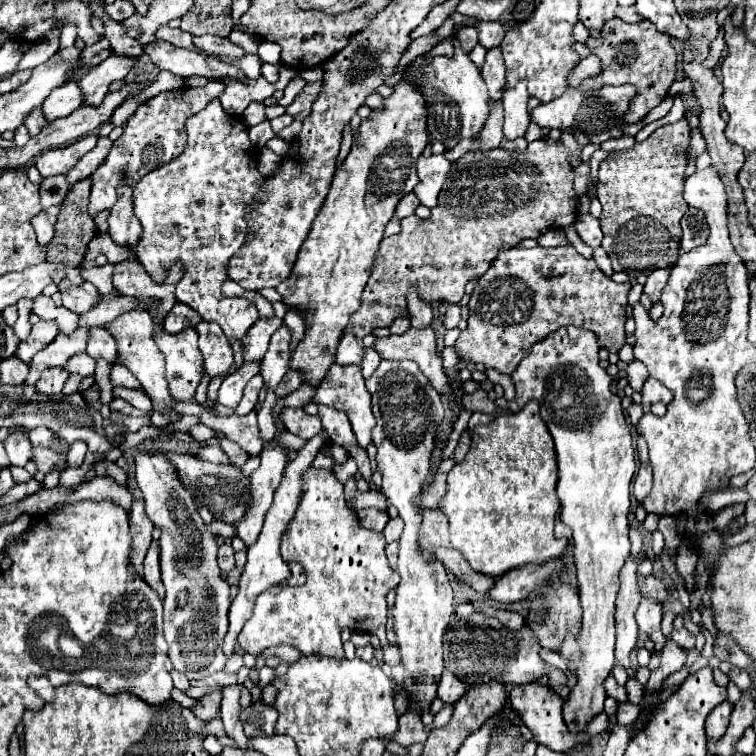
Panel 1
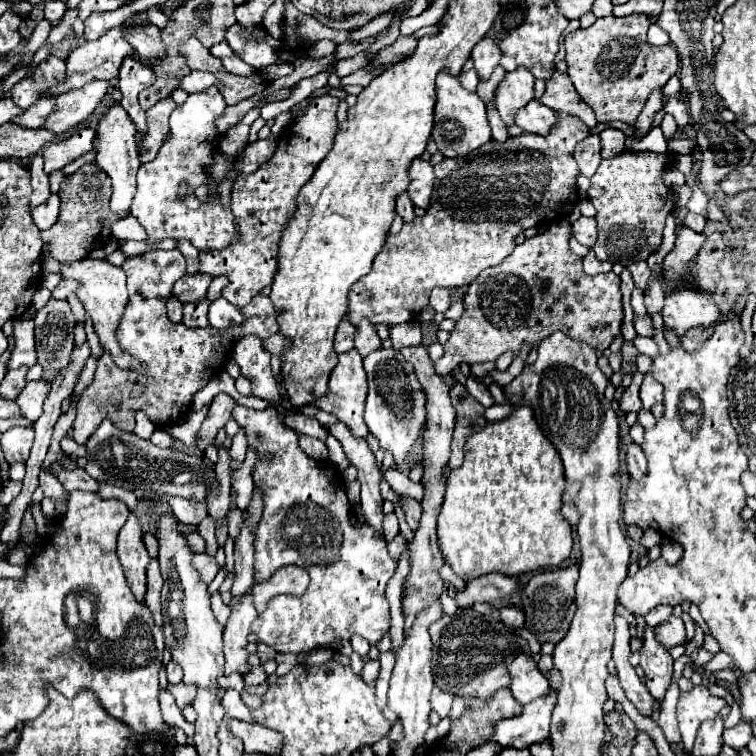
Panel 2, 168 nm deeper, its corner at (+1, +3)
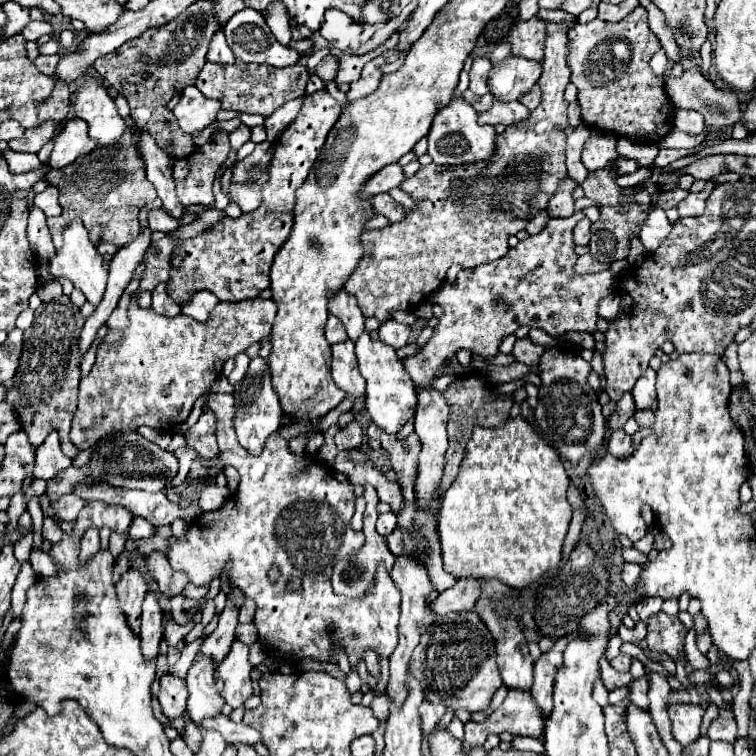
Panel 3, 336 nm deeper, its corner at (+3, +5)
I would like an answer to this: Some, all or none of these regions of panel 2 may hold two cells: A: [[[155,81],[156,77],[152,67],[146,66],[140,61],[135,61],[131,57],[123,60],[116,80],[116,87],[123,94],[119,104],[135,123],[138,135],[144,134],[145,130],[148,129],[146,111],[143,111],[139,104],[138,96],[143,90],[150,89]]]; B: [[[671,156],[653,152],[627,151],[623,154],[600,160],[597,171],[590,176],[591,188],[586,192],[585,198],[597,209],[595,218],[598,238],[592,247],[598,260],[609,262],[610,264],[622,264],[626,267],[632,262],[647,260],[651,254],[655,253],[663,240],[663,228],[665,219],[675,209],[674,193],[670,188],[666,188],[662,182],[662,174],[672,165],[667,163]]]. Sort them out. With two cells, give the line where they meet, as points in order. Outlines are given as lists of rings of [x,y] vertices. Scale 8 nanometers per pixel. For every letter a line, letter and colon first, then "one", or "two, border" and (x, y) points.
A: one
B: one

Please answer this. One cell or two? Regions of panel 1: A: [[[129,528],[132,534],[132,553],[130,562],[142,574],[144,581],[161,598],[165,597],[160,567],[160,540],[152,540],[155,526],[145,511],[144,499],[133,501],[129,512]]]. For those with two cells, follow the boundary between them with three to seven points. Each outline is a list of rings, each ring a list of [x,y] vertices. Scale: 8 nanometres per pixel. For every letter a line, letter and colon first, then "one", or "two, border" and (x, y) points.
A: two, border (152, 540), (142, 561), (142, 574)

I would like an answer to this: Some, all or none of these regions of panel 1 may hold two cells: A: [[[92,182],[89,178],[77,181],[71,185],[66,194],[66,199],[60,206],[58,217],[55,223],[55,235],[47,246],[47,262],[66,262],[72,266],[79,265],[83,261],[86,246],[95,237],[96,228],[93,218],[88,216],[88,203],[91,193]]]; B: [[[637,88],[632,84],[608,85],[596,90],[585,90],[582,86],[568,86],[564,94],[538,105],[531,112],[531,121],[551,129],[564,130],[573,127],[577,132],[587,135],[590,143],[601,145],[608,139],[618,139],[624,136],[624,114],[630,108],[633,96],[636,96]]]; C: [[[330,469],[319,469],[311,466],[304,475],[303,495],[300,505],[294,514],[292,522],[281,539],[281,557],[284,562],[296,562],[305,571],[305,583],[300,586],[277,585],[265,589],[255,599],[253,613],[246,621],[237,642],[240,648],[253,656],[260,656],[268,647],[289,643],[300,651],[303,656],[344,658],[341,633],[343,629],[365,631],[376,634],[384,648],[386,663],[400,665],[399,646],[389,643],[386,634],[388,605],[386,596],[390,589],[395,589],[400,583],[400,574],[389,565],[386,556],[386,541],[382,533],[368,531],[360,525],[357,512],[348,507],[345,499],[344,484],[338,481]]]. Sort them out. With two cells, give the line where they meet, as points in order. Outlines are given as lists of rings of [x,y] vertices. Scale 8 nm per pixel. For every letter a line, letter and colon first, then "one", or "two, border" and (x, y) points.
A: one
B: one
C: one

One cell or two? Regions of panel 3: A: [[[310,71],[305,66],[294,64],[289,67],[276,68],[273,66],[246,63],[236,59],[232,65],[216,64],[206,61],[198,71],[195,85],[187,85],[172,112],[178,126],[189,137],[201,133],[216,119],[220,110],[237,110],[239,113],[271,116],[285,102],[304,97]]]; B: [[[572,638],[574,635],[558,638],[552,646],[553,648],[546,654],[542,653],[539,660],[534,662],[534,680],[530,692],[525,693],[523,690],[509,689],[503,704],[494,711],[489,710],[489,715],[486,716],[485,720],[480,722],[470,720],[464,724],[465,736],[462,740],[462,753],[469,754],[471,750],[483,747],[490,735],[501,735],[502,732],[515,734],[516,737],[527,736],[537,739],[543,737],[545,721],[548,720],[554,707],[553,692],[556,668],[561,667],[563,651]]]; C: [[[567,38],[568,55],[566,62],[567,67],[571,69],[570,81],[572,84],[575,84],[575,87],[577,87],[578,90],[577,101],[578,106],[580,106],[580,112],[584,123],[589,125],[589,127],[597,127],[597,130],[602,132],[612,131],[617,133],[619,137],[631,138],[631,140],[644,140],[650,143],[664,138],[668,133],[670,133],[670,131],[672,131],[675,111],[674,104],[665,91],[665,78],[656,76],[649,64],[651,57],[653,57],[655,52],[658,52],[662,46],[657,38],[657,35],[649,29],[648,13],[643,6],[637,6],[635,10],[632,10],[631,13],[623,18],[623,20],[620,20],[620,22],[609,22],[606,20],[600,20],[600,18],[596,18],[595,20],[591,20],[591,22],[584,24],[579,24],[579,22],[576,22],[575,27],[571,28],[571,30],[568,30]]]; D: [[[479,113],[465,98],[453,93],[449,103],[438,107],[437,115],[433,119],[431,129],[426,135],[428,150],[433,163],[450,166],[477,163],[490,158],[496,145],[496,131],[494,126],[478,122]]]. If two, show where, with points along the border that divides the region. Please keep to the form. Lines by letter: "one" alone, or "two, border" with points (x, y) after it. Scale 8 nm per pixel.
A: two, border (193, 85), (206, 96), (215, 97), (220, 102), (222, 109)
B: two, border (530, 692), (530, 696), (540, 711), (541, 716), (546, 720)
C: one
D: one

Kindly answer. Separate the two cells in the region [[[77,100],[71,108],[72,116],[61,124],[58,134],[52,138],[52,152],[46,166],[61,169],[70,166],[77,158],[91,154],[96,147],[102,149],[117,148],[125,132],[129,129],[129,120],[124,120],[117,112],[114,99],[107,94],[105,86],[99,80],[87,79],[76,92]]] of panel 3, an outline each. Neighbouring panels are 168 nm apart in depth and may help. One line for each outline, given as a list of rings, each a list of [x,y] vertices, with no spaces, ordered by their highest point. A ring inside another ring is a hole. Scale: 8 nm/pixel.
[[[89,78],[79,87],[76,95],[77,100],[71,108],[72,116],[87,122],[88,136],[96,147],[119,147],[120,140],[129,129],[129,120],[119,115],[116,103],[107,94],[106,87],[101,86],[99,80]]]
[[[71,116],[61,124],[58,134],[52,138],[52,152],[46,166],[61,169],[70,166],[77,158],[91,154],[96,145],[88,136],[88,124],[79,117]]]

